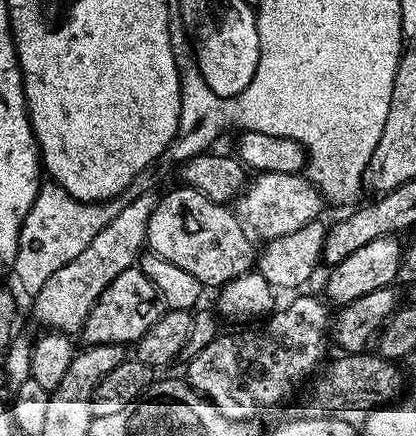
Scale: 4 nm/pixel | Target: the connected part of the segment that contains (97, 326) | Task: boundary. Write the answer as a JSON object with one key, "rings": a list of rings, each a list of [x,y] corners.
{"rings":[[[139,267],[122,271],[122,275],[118,275],[118,279],[114,279],[106,291],[102,291],[98,303],[94,303],[82,330],[83,344],[131,346],[140,341],[142,335],[154,327],[154,323],[158,323],[161,312],[162,302],[158,291],[154,283],[146,279],[144,272]]]}

